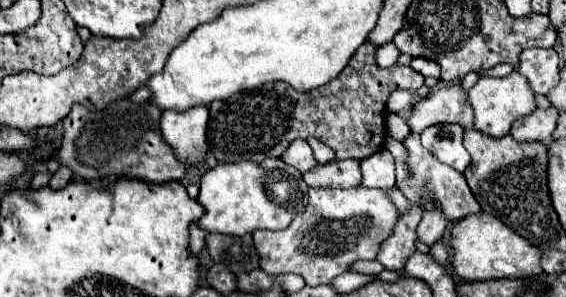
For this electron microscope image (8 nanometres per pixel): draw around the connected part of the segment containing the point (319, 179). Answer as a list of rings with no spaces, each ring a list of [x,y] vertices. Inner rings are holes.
[[[344,159],[344,161],[326,163],[326,165],[316,165],[308,173],[304,173],[302,179],[308,187],[350,189],[350,187],[356,187],[360,183],[362,173],[360,173],[360,163],[356,163],[352,159]]]

